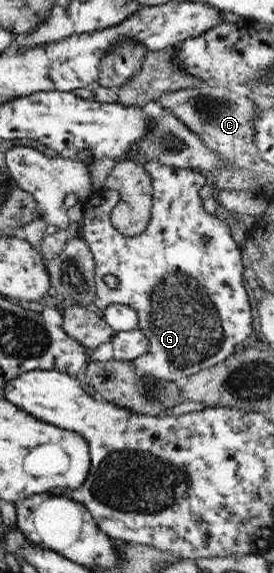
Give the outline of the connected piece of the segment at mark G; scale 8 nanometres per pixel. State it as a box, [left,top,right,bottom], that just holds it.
[79,161,253,381]

